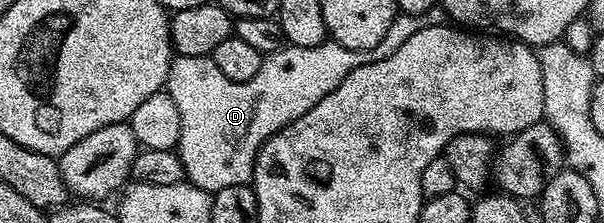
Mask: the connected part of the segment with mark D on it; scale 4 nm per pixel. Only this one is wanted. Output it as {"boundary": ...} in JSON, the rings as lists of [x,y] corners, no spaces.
{"boundary":[[[325,42],[318,46],[285,46],[277,52],[269,52],[262,62],[262,70],[250,78],[250,82],[230,82],[218,66],[214,66],[211,56],[176,56],[168,71],[166,88],[174,106],[178,106],[178,118],[182,118],[182,134],[178,145],[178,155],[184,163],[187,182],[194,187],[215,194],[226,186],[238,186],[251,181],[256,156],[265,140],[282,130],[290,122],[302,118],[306,110],[314,110],[326,94],[338,90],[342,78],[353,68],[365,63],[363,52],[352,52],[346,46],[335,42]]]}

